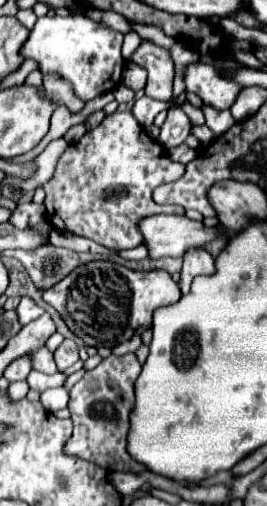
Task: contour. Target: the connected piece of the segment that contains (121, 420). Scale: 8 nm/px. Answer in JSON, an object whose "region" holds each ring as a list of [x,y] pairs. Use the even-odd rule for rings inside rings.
{"region":[[[134,353],[116,357],[110,355],[102,363],[86,371],[84,377],[70,389],[68,409],[72,413],[74,433],[66,443],[66,453],[92,461],[106,471],[124,471],[124,473],[144,473],[148,471],[142,463],[134,461],[126,449],[130,413],[134,407],[134,383],[140,375],[140,363]]]}

